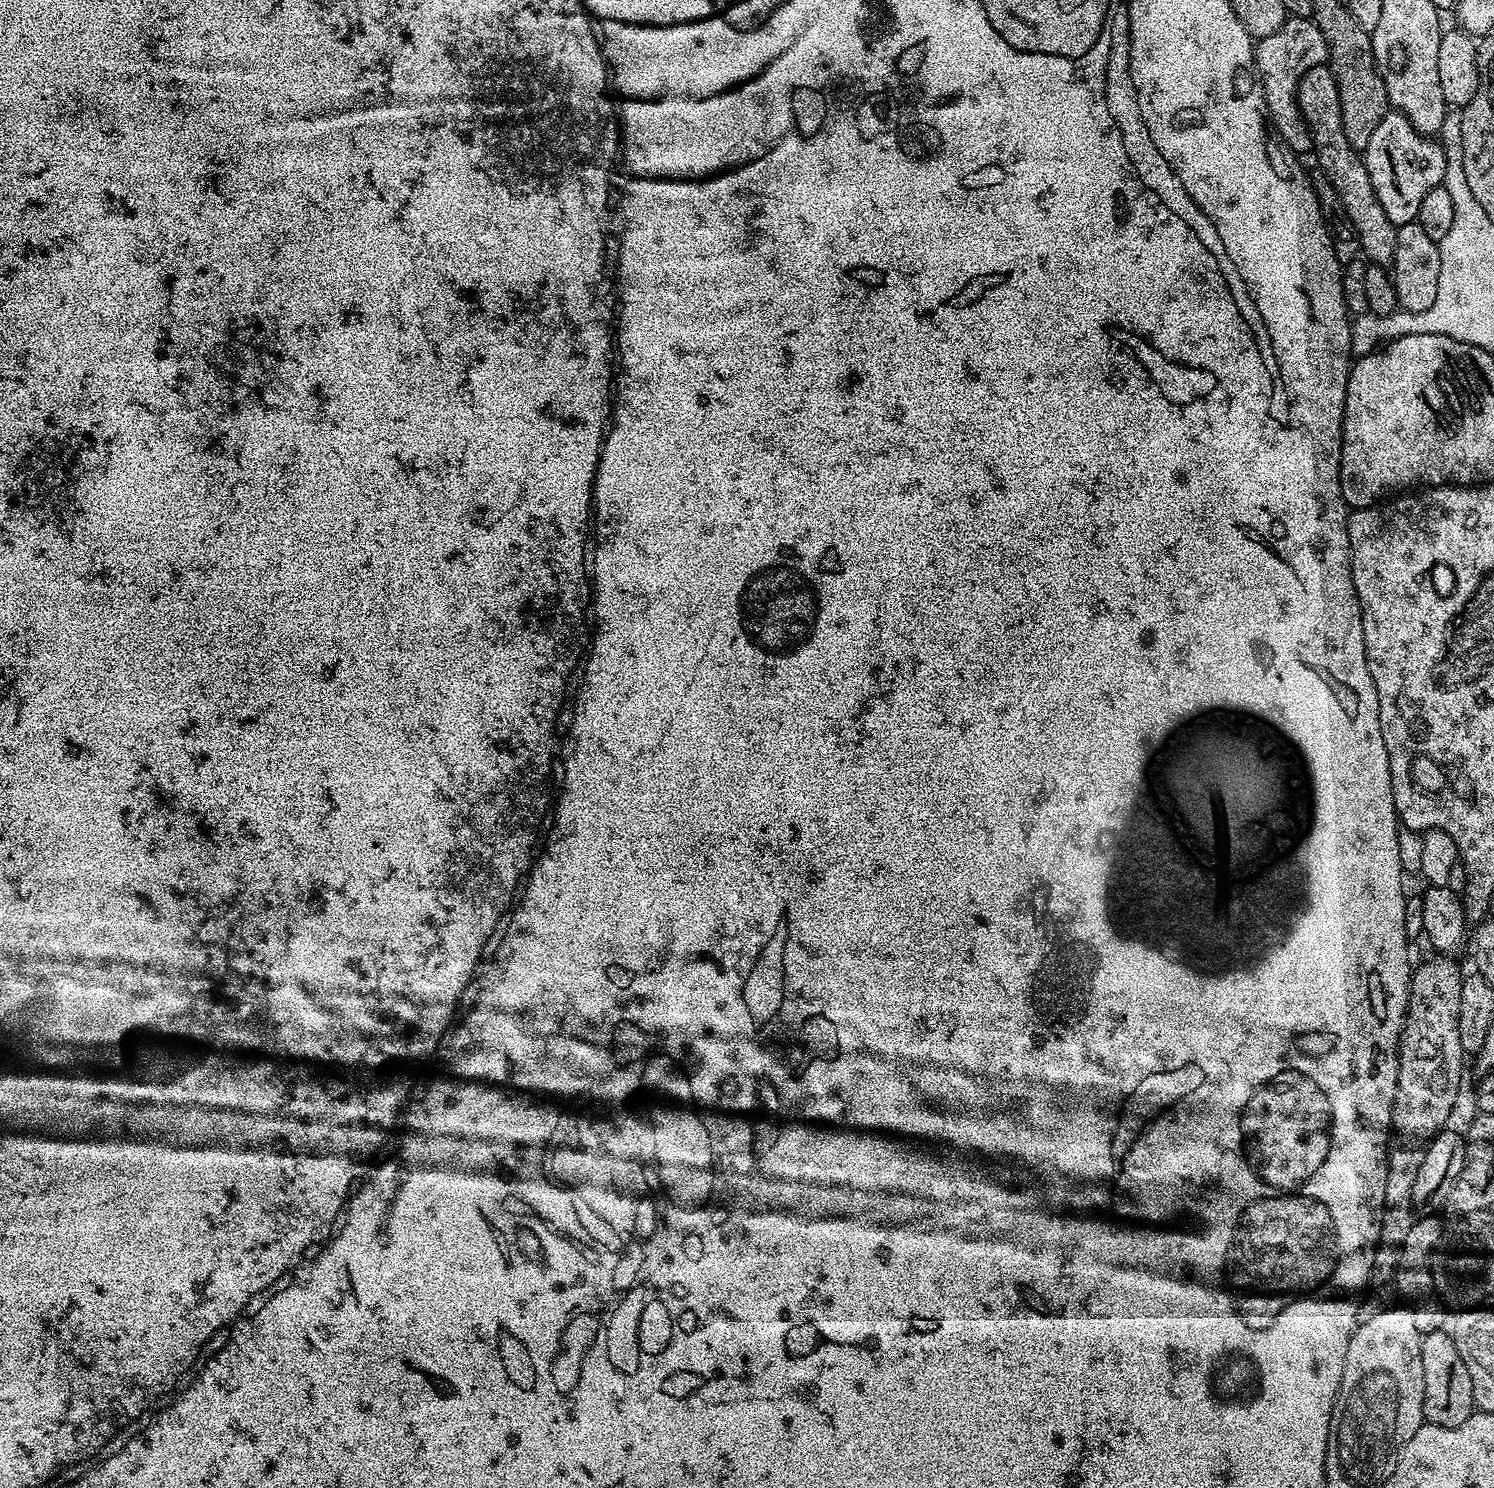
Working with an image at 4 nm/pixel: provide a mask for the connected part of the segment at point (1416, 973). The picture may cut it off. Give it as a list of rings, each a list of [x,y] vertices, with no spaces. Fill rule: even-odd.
[[[1437,955],[1437,960],[1415,965],[1408,986],[1408,1009],[1404,1015],[1404,1025],[1400,1031],[1398,1058],[1398,1086],[1392,1107],[1392,1128],[1408,1142],[1427,1142],[1438,1132],[1445,1131],[1450,1109],[1458,1094],[1458,1086],[1465,1079],[1462,1038],[1458,1038],[1458,1009],[1462,1006],[1462,971],[1449,957]]]

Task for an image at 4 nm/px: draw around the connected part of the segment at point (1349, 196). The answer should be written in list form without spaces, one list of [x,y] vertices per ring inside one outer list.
[[[1319,64],[1302,74],[1296,91],[1296,101],[1312,135],[1314,157],[1316,156],[1317,162],[1320,163],[1317,164],[1319,171],[1323,172],[1334,186],[1356,231],[1360,252],[1371,263],[1391,265],[1397,225],[1392,224],[1390,218],[1386,218],[1386,210],[1382,210],[1382,202],[1378,202],[1374,186],[1370,186],[1370,174],[1364,165],[1363,155],[1357,148],[1350,146],[1350,138],[1346,138],[1346,130],[1342,126],[1342,106],[1338,98],[1338,82],[1328,64]]]

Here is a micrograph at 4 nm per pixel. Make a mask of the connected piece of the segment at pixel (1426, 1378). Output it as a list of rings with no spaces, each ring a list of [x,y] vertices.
[[[1451,1331],[1425,1332],[1422,1336],[1422,1382],[1424,1383],[1424,1419],[1434,1426],[1462,1426],[1476,1408],[1474,1382],[1470,1382],[1470,1370],[1454,1346]]]

